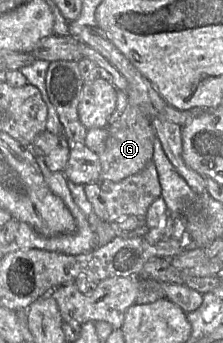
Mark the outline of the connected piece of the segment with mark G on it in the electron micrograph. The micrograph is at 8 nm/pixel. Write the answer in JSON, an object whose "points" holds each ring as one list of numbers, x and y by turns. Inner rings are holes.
{"points":[[98,26,83,27,76,37,92,49,99,52,110,62,128,81,128,104,120,114,117,121,108,125,108,138,104,151,99,154,101,181,118,182,141,171,153,156,153,141,156,137,151,118,166,119,180,127,197,112,193,110,182,111,170,106,157,92,153,84,143,76,139,70,122,54,109,39,107,33]]}

